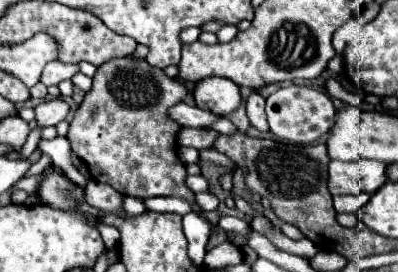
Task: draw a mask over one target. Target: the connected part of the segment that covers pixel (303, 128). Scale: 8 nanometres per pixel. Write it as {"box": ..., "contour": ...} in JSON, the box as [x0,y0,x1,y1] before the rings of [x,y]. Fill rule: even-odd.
{"box":[265,84,335,144],"contour":[[[297,84],[279,88],[277,92],[273,92],[267,98],[265,114],[267,114],[269,130],[275,136],[291,140],[295,144],[313,144],[315,140],[323,138],[331,130],[331,122],[335,122],[335,108],[329,96],[309,86],[297,86]]]}

